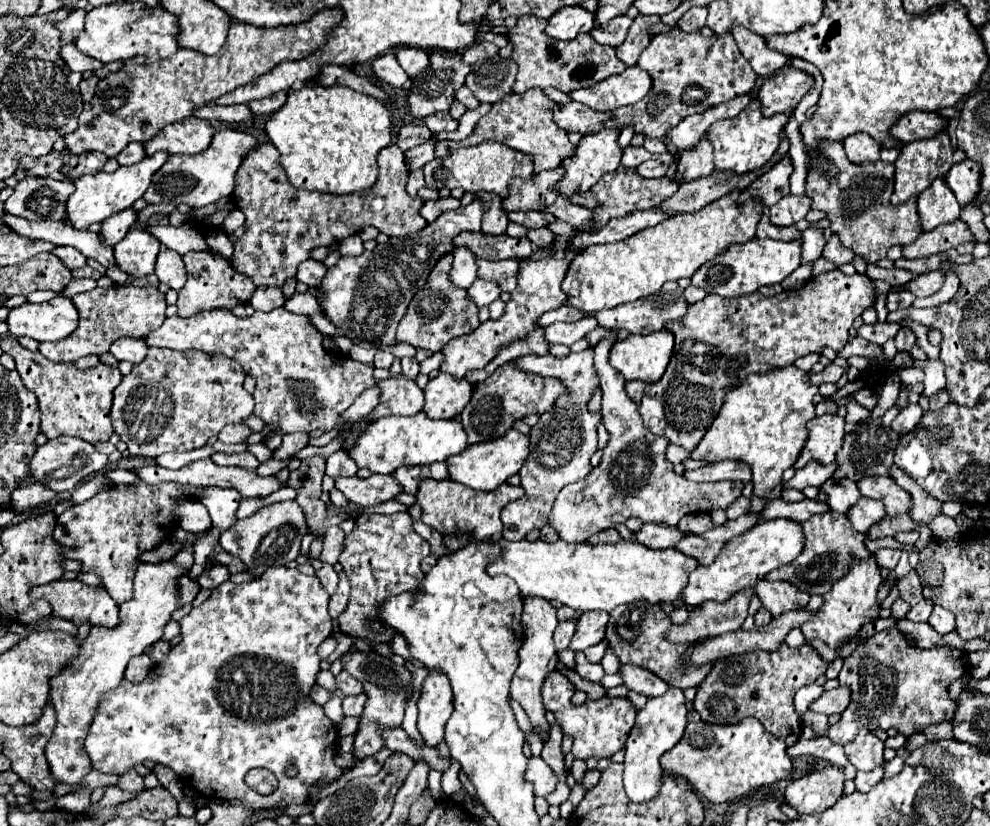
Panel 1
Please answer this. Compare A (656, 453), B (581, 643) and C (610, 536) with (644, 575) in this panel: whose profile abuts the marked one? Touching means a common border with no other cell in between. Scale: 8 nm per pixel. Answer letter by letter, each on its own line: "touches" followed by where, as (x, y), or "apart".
A: touches (572, 542)
B: touches (594, 610)
C: touches (604, 543)

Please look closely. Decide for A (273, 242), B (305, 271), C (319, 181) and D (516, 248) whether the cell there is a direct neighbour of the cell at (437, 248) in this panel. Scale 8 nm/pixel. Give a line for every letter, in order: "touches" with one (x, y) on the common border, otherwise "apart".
A: touches (408, 234)
B: touches (323, 278)
C: apart
D: touches (460, 233)

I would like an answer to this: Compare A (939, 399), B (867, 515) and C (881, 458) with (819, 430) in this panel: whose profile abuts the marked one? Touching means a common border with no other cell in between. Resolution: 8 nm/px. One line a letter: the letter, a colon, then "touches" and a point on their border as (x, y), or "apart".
A: apart
B: apart
C: touches (840, 448)

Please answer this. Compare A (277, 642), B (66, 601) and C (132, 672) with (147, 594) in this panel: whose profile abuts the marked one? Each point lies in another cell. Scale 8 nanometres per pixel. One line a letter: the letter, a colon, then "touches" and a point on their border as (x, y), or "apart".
A: touches (92, 721)
B: touches (113, 626)
C: touches (129, 660)

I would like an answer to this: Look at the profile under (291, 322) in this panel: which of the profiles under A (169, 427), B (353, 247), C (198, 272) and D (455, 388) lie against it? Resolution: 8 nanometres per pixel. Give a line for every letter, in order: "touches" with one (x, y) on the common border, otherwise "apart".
A: touches (204, 352)
B: apart
C: touches (203, 310)
D: touches (424, 399)

